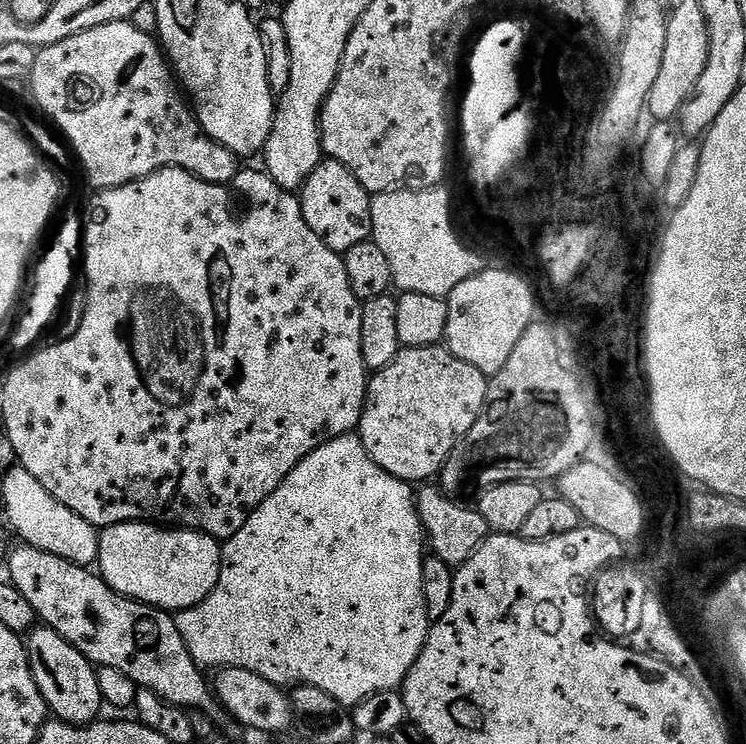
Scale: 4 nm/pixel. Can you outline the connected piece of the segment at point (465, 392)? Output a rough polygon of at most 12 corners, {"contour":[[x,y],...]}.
{"contour":[[447,347],[369,379],[358,435],[428,482],[478,422],[489,377]]}

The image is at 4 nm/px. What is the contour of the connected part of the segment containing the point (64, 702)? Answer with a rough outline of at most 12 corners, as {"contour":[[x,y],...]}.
{"contour":[[47,626],[27,633],[49,713],[93,723],[105,707],[94,665]]}

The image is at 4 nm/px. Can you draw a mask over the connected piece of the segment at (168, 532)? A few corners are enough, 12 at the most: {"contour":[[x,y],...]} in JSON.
{"contour":[[156,522],[100,532],[98,572],[175,614],[214,590],[221,541]]}

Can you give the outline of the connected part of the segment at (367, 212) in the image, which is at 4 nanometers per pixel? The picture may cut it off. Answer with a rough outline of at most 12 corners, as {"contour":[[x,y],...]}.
{"contour":[[336,160],[299,189],[306,226],[343,254],[371,237],[372,196]]}

